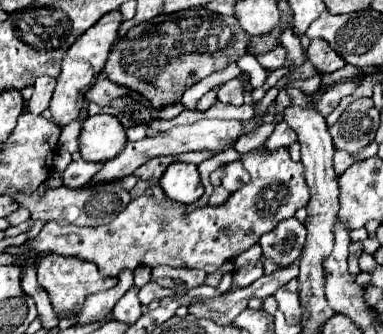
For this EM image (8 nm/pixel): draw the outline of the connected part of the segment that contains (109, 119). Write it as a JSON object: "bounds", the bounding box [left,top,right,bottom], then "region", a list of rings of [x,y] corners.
{"bounds":[79,114,127,162],"region":[[[95,114],[83,122],[79,152],[85,160],[107,162],[125,148],[127,136],[123,124],[113,114]]]}

